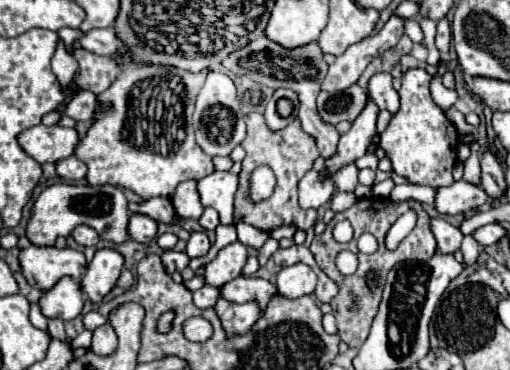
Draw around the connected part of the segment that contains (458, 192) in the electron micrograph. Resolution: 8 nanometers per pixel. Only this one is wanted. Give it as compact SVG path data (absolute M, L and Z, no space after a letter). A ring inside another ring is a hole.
M456 181L450 187L440 187L436 193L436 209L442 215L458 215L472 209L478 209L480 205L494 201L486 191L482 191L480 185L468 183L468 181Z

